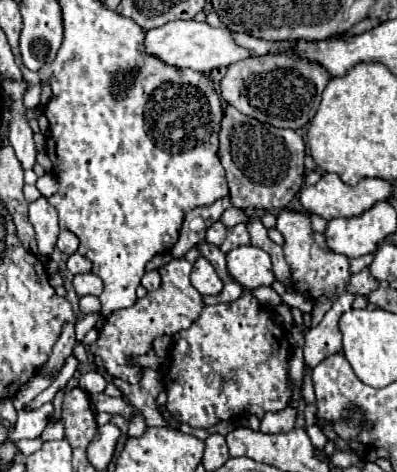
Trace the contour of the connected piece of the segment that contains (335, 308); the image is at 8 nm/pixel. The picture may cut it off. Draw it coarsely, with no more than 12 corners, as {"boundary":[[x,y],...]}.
{"boundary":[[344,293],[306,331],[304,363],[312,371],[342,351],[338,319],[356,297]]}

